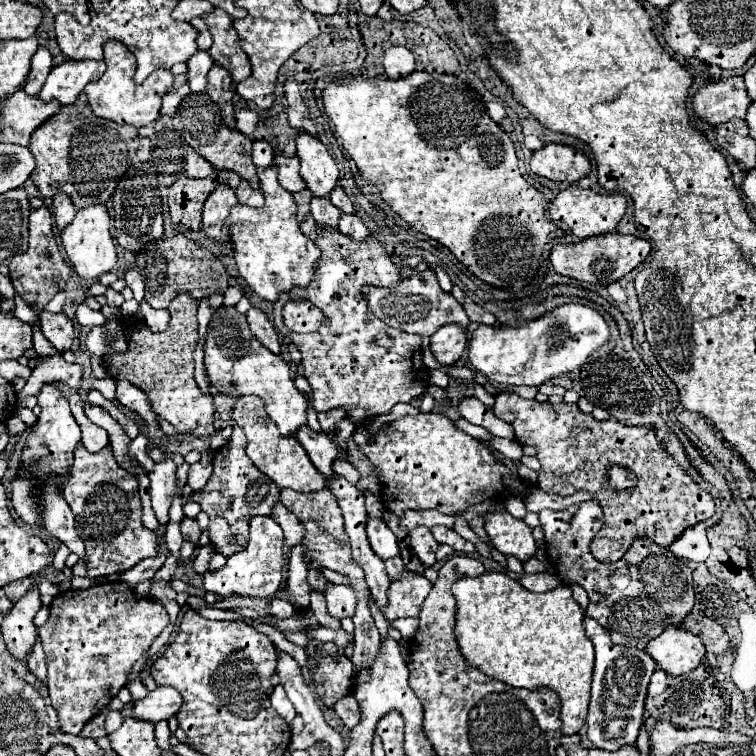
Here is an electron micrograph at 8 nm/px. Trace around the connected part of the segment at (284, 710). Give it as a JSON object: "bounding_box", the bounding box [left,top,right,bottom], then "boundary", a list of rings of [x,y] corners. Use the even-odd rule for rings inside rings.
{"bounding_box":[270,684,296,724],"boundary":[[[278,684],[278,686],[274,688],[270,702],[272,702],[272,708],[274,708],[288,724],[292,724],[292,720],[294,720],[294,716],[296,716],[296,708],[294,708],[294,704],[288,700],[282,684]]]}

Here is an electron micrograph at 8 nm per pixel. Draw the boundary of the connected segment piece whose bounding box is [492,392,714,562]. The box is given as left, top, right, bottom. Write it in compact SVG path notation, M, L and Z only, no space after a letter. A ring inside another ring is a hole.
M500 392L494 398L494 414L514 426L516 442L522 446L534 446L536 458L542 464L540 476L538 476L538 486L548 492L548 494L558 494L558 496L572 496L580 490L588 490L594 494L596 502L600 504L604 512L604 526L600 532L594 536L590 544L590 552L596 560L600 562L618 562L620 556L628 550L630 542L636 536L648 536L662 548L668 548L686 528L698 524L700 520L706 520L714 514L714 498L710 492L706 492L698 482L694 482L668 452L664 452L662 444L656 440L656 434L652 428L640 428L640 426L624 426L618 424L616 420L608 418L604 422L596 420L592 414L580 412L578 404L558 404L552 406L550 402L538 402L538 400L524 400L512 392ZM612 464L622 464L630 468L638 476L638 486L632 492L610 492L608 482L604 480L606 468Z

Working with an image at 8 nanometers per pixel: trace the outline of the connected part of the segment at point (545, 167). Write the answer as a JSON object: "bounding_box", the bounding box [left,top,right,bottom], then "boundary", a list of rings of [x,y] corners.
{"bounding_box":[530,142,590,184],"boundary":[[[550,142],[532,154],[530,168],[544,178],[572,184],[588,174],[590,160],[576,146]]]}

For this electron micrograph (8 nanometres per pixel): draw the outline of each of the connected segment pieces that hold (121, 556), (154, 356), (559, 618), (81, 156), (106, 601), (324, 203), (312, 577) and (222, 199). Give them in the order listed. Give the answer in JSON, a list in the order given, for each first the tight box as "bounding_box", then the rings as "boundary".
[{"bounding_box":[62,442,158,578],"boundary":[[[80,442],[74,452],[72,468],[62,484],[62,494],[72,508],[76,530],[86,546],[84,566],[88,578],[110,576],[114,572],[124,572],[132,568],[138,560],[152,558],[158,552],[156,532],[144,528],[140,516],[140,496],[136,496],[136,476],[124,472],[116,462],[112,448],[102,448],[90,454]]]},{"bounding_box":[102,292,214,434],"boundary":[[[180,292],[168,306],[170,324],[164,332],[152,332],[146,324],[136,322],[134,318],[126,318],[126,342],[128,352],[108,350],[102,358],[108,368],[110,378],[128,380],[140,390],[144,390],[152,402],[154,412],[176,426],[180,434],[190,432],[200,424],[210,424],[214,420],[214,396],[202,394],[200,386],[194,380],[194,350],[198,346],[198,320],[196,320],[198,302],[188,296],[188,292]]]},{"bounding_box":[452,572,594,734],"boundary":[[[484,572],[482,576],[460,576],[452,584],[452,592],[458,604],[456,612],[456,640],[458,646],[468,660],[468,664],[478,666],[484,674],[502,680],[510,686],[518,688],[552,688],[558,692],[562,700],[562,732],[564,734],[576,734],[586,720],[586,710],[590,702],[590,680],[592,680],[592,668],[594,668],[594,648],[584,632],[584,610],[582,606],[572,598],[572,592],[566,584],[560,584],[558,588],[536,594],[526,590],[520,582],[512,580],[504,572]]]},{"bounding_box":[30,94,138,208],"boundary":[[[80,94],[76,104],[62,106],[60,112],[42,124],[30,138],[30,150],[36,158],[36,168],[30,174],[44,198],[52,198],[56,188],[62,188],[76,208],[108,202],[116,182],[130,168],[138,150],[136,128],[128,124],[116,124],[94,116],[86,96]]]},{"bounding_box":[38,582,168,734],"boundary":[[[102,582],[88,590],[66,590],[60,592],[50,604],[50,618],[38,628],[40,642],[44,646],[48,664],[48,690],[52,706],[60,716],[62,732],[80,734],[84,724],[100,714],[102,708],[118,694],[128,682],[128,674],[138,658],[148,650],[152,640],[166,628],[168,612],[162,604],[152,598],[136,598],[136,594],[124,582]]]},{"bounding_box":[312,196,340,228],"boundary":[[[314,196],[314,198],[312,198],[312,216],[314,216],[314,220],[318,220],[320,224],[326,224],[326,226],[334,226],[334,228],[336,228],[340,210],[330,202],[328,196],[324,196],[324,198]]]},{"bounding_box":[307,570,327,592],"boundary":[[[317,570],[308,571],[307,581],[312,589],[316,589],[323,592],[327,587],[327,580]]]},{"bounding_box":[202,184,238,240],"boundary":[[[220,184],[220,188],[216,188],[212,196],[208,196],[208,200],[204,202],[204,212],[202,212],[202,228],[206,236],[214,240],[228,238],[228,228],[224,226],[224,220],[234,204],[238,204],[238,200],[234,190],[228,188],[228,184]]]}]

